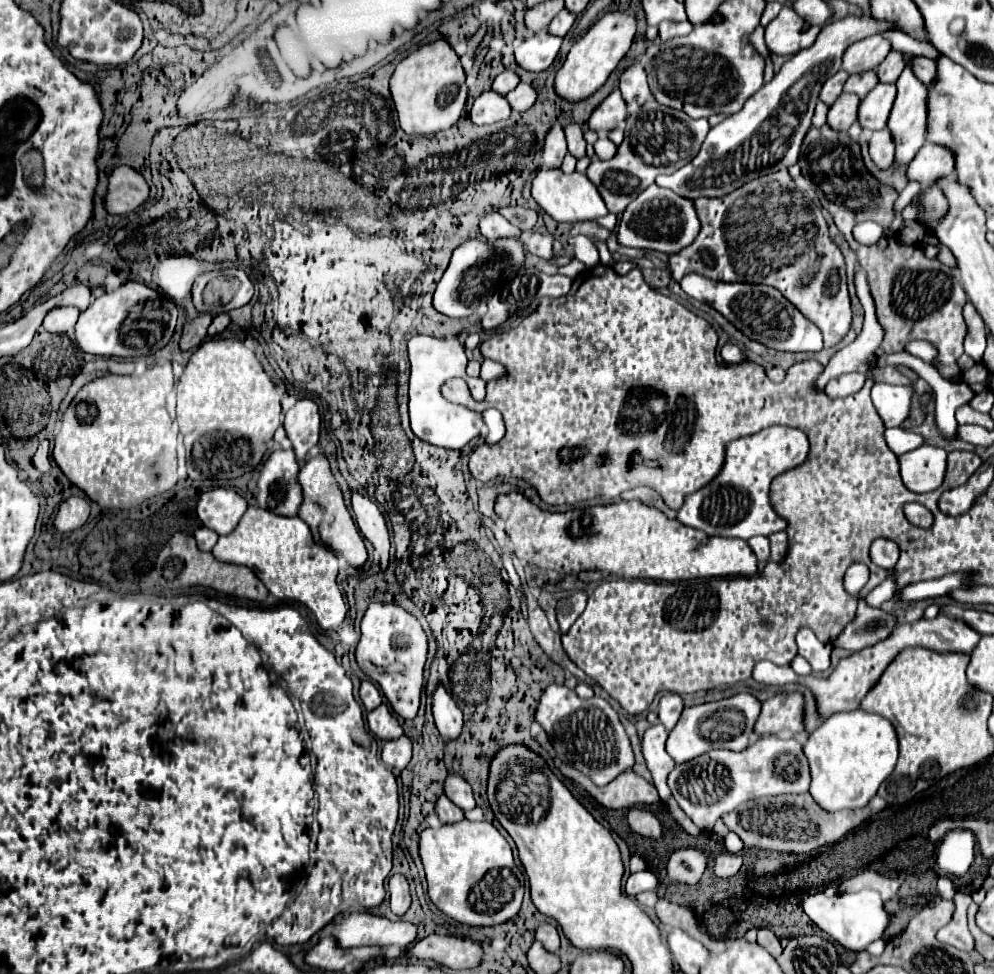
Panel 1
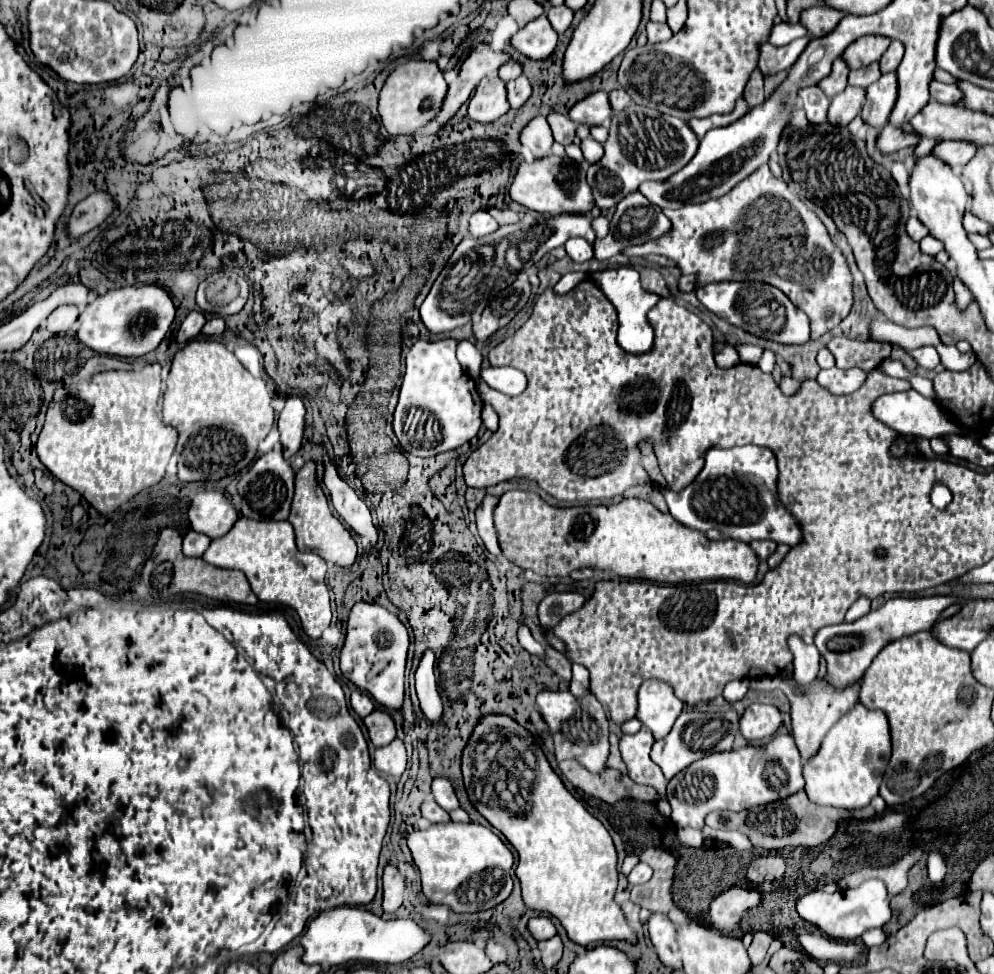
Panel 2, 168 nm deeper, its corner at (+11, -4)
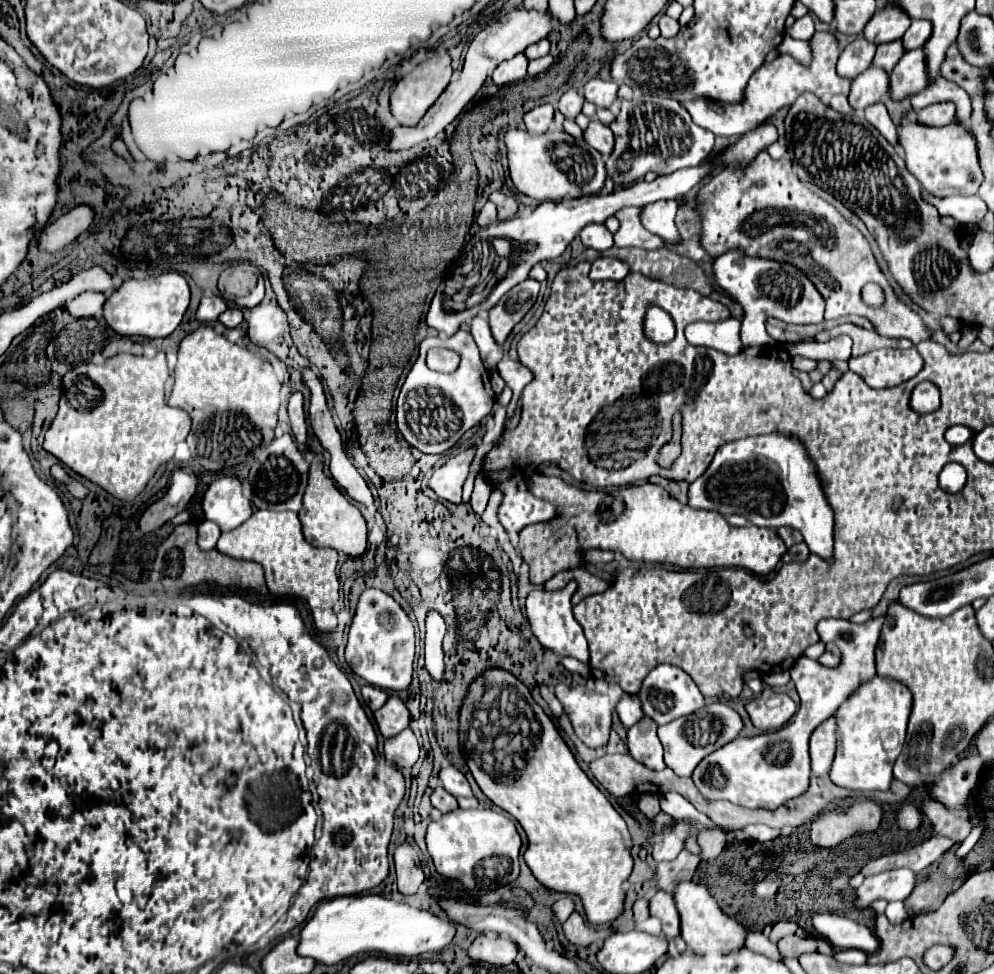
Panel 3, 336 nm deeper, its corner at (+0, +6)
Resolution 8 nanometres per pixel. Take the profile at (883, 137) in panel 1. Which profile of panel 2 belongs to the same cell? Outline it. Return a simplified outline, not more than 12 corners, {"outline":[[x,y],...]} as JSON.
{"outline":[[886,125],[878,137],[882,153],[916,147],[922,135]]}

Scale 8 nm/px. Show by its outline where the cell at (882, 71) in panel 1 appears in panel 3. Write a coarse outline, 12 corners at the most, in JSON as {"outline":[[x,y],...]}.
{"outline":[[913,21],[903,35],[905,51],[921,47],[931,35],[929,21]]}

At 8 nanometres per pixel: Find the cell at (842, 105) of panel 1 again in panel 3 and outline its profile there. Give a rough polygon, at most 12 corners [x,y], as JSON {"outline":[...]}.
{"outline":[[869,67],[853,79],[849,105],[855,111],[889,93],[889,75]]}

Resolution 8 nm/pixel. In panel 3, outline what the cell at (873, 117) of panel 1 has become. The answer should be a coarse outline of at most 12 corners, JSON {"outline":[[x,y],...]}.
{"outline":[[921,49],[907,51],[889,77],[889,95],[903,101],[927,87]]}

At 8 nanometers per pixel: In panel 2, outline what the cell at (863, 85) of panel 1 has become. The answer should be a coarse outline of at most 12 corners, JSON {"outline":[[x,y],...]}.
{"outline":[[878,61],[850,71],[848,83],[868,87],[880,79]]}

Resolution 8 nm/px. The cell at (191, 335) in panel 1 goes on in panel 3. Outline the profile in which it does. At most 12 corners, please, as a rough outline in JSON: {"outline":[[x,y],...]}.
{"outline":[[205,295],[197,309],[199,323],[215,323],[227,309],[219,295]]}

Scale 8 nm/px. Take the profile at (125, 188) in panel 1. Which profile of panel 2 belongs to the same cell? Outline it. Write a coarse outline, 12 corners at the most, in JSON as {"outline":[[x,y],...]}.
{"outline":[[92,193],[80,201],[66,235],[80,235],[98,227],[114,209],[108,193]]}

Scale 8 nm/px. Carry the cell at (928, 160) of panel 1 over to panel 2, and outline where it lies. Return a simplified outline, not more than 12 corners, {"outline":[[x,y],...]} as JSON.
{"outline":[[942,141],[940,155],[960,175],[962,165],[976,155],[970,141]]}

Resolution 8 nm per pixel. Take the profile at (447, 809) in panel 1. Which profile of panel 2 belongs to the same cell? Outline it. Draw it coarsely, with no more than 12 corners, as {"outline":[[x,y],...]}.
{"outline":[[432,797],[422,803],[422,815],[430,823],[450,821]]}

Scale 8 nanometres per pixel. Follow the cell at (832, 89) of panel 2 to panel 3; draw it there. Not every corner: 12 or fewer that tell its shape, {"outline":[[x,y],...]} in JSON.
{"outline":[[857,37],[837,61],[841,77],[855,79],[871,65],[875,45]]}

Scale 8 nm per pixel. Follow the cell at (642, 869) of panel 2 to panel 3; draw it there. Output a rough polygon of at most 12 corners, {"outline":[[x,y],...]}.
{"outline":[[689,821],[655,837],[653,859],[673,861],[685,847]]}

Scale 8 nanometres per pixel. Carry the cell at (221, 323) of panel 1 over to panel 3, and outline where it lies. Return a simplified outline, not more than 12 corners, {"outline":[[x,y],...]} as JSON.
{"outline":[[229,307],[219,315],[225,327],[237,327],[243,313],[237,307]]}

